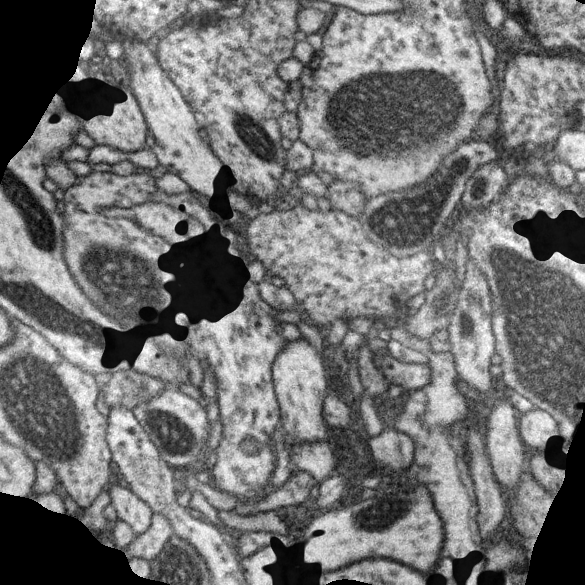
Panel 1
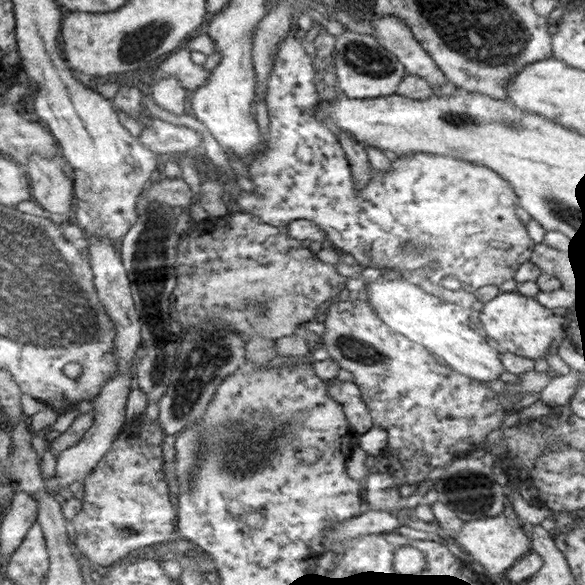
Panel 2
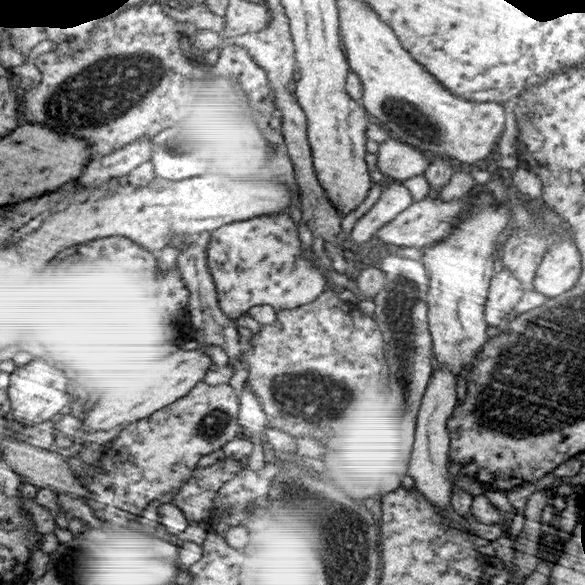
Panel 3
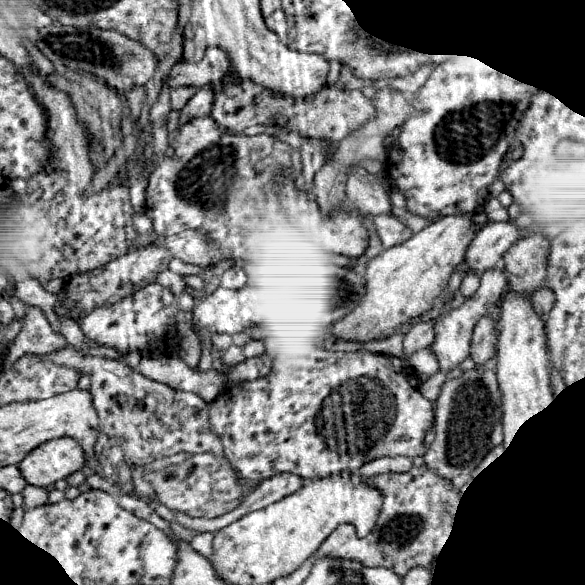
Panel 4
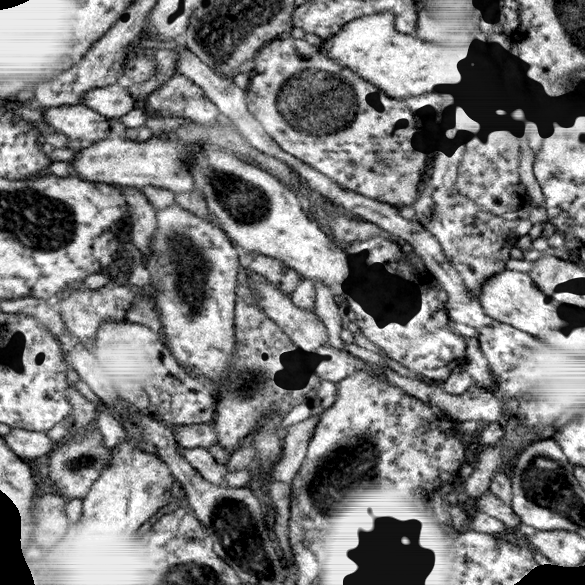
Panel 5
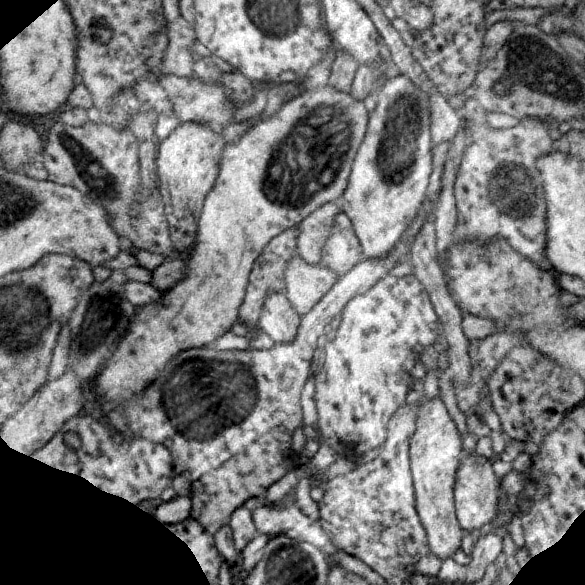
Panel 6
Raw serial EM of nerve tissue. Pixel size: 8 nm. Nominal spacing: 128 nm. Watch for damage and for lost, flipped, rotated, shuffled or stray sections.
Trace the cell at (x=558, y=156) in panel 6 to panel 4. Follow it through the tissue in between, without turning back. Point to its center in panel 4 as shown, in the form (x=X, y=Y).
(x=266, y=543)

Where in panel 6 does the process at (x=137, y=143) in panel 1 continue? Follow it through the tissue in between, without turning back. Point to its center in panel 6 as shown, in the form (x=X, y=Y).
(x=476, y=487)

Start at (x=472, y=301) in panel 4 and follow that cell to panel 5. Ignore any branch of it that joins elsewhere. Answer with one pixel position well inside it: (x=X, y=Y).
(x=113, y=102)

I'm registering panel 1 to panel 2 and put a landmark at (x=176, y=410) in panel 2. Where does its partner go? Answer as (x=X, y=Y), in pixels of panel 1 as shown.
(x=464, y=166)

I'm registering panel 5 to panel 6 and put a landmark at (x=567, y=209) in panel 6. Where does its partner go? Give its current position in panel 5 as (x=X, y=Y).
(x=360, y=63)

